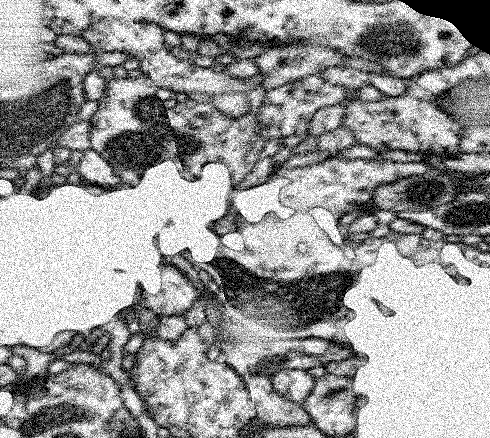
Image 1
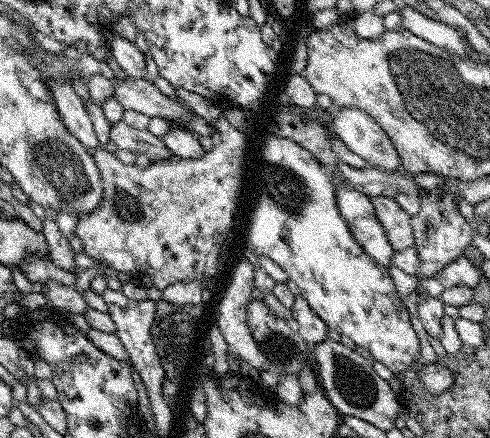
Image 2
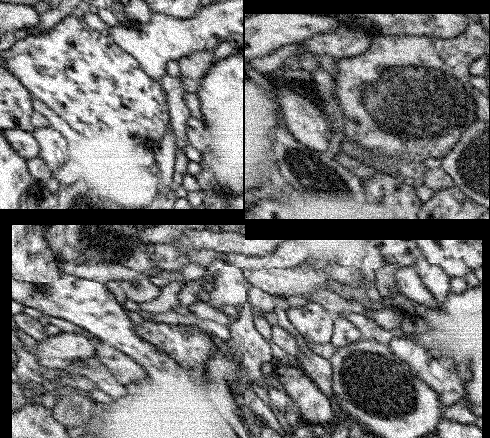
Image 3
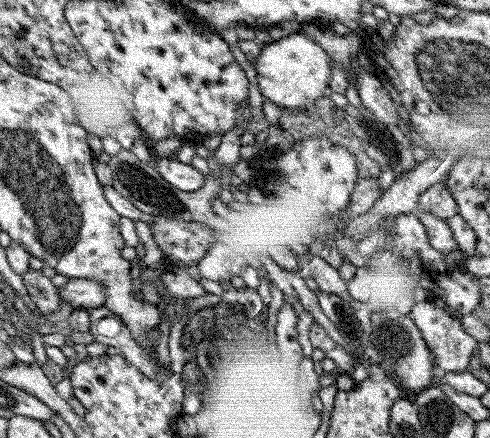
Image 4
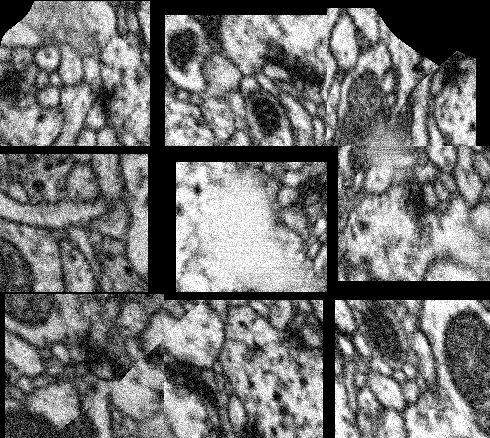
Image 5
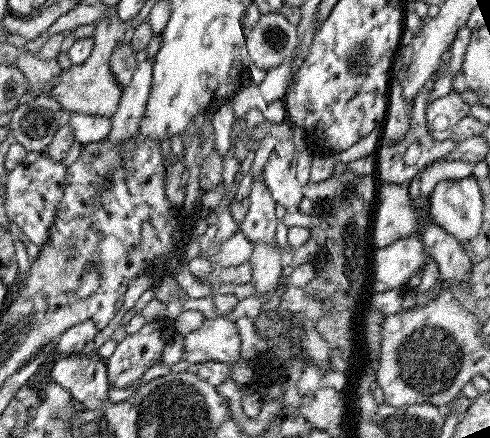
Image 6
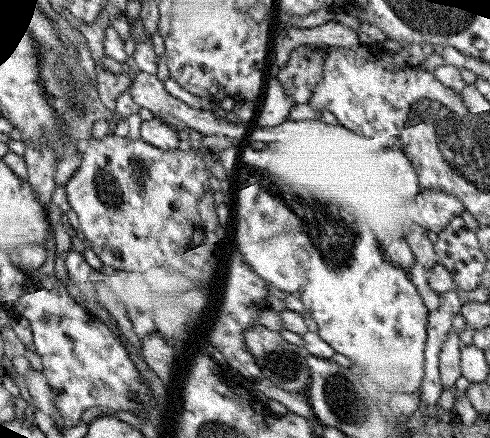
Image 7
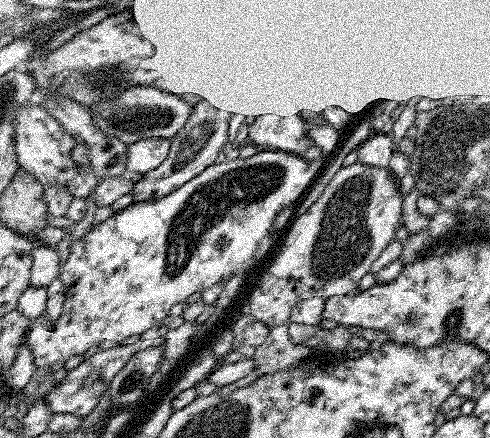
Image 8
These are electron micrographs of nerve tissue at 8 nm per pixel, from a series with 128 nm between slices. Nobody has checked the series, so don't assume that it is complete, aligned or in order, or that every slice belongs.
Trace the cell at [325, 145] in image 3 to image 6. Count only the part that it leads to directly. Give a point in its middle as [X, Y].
[388, 267]

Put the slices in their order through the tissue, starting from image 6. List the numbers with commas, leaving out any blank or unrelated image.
6, 3, 4, 5, 2, 7, 1, 8

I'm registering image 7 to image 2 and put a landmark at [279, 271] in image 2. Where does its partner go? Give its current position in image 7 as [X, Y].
[297, 300]

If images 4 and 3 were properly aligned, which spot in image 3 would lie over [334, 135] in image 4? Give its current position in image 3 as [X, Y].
[275, 185]

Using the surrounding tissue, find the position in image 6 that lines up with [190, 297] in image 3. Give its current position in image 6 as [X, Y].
[193, 211]

